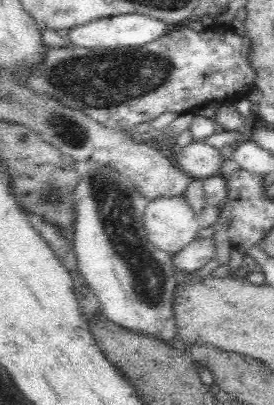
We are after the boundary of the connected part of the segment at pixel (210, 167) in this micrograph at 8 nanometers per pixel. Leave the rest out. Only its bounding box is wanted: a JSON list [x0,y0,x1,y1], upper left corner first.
[175,141,224,179]

